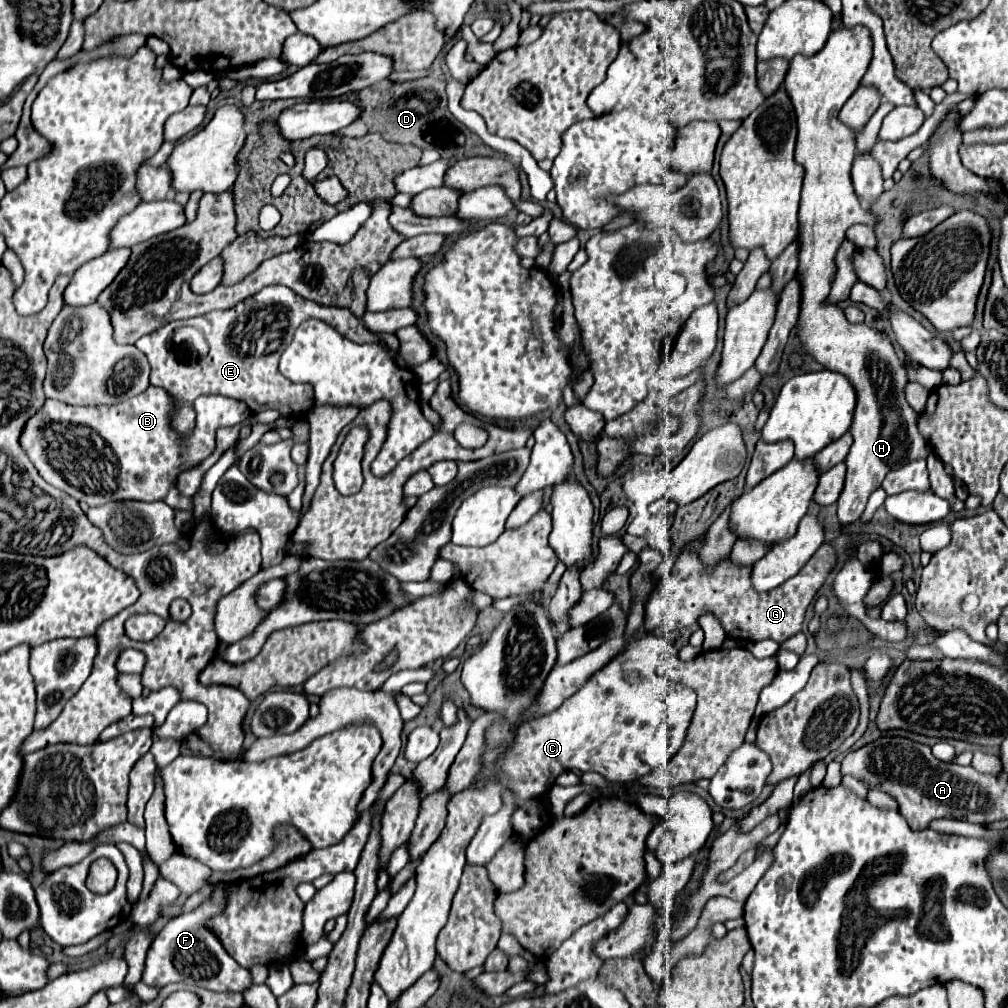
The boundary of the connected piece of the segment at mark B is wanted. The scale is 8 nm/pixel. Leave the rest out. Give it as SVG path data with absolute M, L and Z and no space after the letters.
M156 386L114 406L84 408L46 400L40 412L24 424L20 446L48 484L88 506L102 506L116 500L164 500L172 508L192 510L192 500L180 496L176 488L176 476L208 458L216 448L216 430L246 420L250 410L236 398L204 394L194 400L198 420L192 432L194 436L186 442L176 438L170 428L168 414L172 410L174 402L170 396Z

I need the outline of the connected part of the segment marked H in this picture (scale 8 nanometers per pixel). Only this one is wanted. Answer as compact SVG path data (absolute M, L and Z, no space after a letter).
M856 26L854 30L838 28L830 34L826 46L810 56L810 58L794 58L790 62L790 70L786 74L786 92L792 100L792 106L796 110L796 120L798 120L798 142L796 142L796 162L804 166L806 176L802 184L802 200L800 200L800 212L798 212L798 270L796 270L796 280L800 282L800 314L796 322L796 336L800 340L802 352L810 354L816 362L820 362L826 370L840 372L846 376L854 390L856 390L856 410L854 410L854 420L850 426L850 434L854 438L854 444L846 456L846 484L844 490L838 498L838 518L842 524L850 524L858 520L866 508L868 496L882 484L884 476L900 468L908 462L926 458L930 454L928 444L924 438L920 438L920 432L916 430L916 412L910 408L910 404L904 398L904 386L908 382L904 366L900 364L892 342L876 332L876 329L861 324L848 324L844 318L844 312L838 304L828 304L828 294L832 288L832 280L836 276L836 250L844 242L844 232L852 224L876 224L876 214L870 214L864 210L864 206L858 202L852 180L850 180L850 170L852 162L856 156L856 146L852 138L852 132L848 126L838 122L838 112L846 104L846 100L854 94L854 90L860 86L860 78L864 76L864 70L868 68L868 62L872 58L872 40L868 30L864 26Z

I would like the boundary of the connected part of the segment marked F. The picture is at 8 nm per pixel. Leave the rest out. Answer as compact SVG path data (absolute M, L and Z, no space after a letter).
M218 882L212 884L212 894L194 910L172 918L164 930L156 936L152 942L146 962L144 962L144 972L142 972L142 982L148 986L162 988L172 982L184 982L200 988L208 988L214 992L242 992L246 990L252 980L246 968L242 968L222 946L220 938L208 928L208 920L220 916L220 912L226 910L228 906L228 882Z

